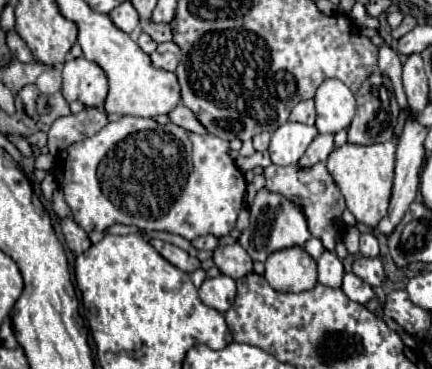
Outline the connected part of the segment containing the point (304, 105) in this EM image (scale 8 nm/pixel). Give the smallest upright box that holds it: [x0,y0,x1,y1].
[290,100,316,126]

